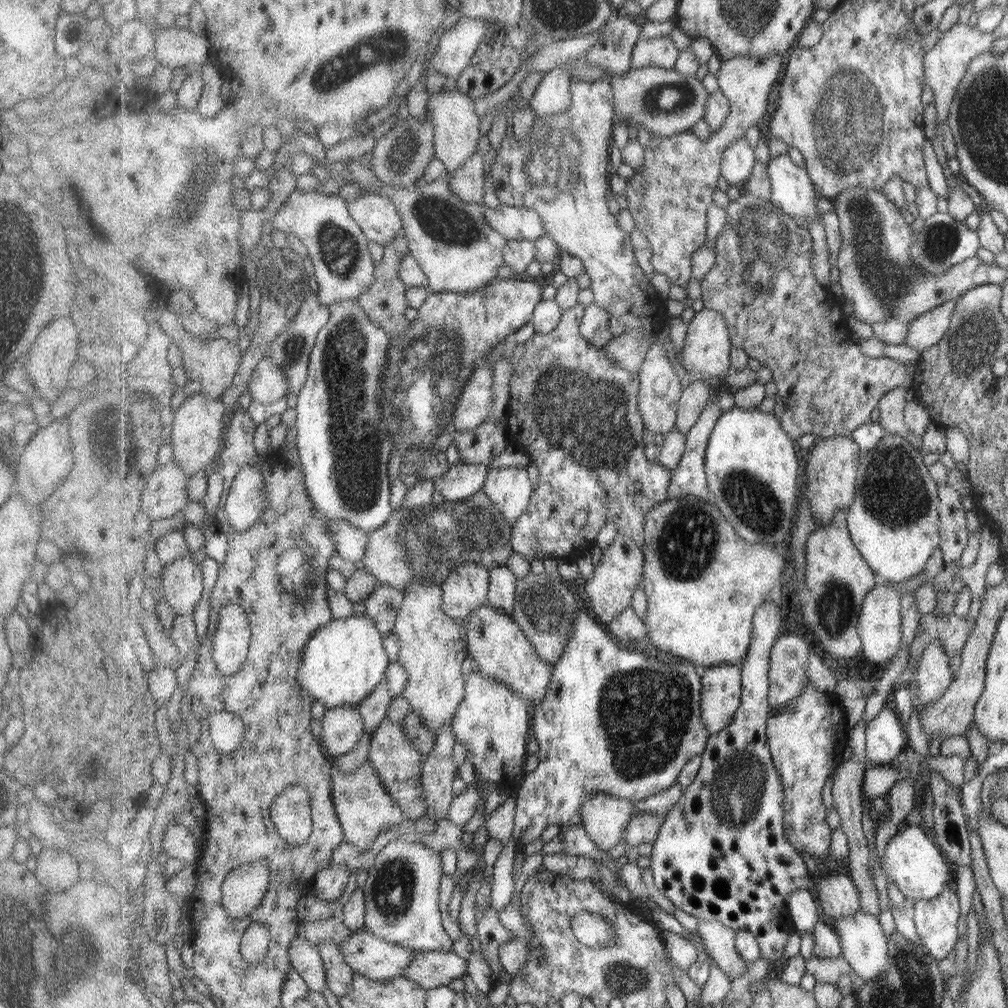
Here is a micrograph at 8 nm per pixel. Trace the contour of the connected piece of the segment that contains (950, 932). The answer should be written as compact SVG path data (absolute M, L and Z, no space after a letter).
M951 886L945 888L943 894L933 900L917 900L911 914L913 915L921 946L926 948L939 962L951 957L960 936L959 916L961 916L961 906L959 906L959 898L957 898L955 888Z

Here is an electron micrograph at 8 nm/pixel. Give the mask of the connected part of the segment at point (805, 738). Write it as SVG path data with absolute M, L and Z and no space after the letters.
M811 682L801 696L791 700L767 722L769 749L785 790L785 833L793 847L807 857L822 858L829 854L834 830L827 822L829 809L823 804L821 794L825 782L842 764L850 729L839 698L834 693L820 692Z

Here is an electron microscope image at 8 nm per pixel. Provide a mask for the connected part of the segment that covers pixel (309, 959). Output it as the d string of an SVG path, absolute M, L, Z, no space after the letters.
M295 938L290 949L293 969L308 983L309 989L323 993L328 988L325 964L318 946L314 946L307 938Z

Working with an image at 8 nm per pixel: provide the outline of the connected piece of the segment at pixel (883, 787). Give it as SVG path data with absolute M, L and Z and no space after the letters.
M905 756L898 757L900 770L889 766L874 766L866 771L863 780L865 799L883 798L899 781L909 776L908 762Z

